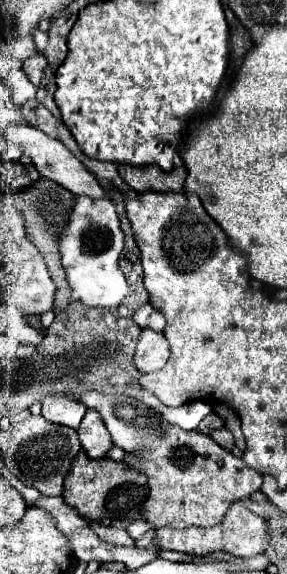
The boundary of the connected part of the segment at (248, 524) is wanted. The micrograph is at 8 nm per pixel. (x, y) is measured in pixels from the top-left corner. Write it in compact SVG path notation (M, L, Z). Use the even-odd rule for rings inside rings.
M234 502L230 510L226 512L226 518L212 526L212 528L198 528L198 526L188 526L188 528L170 528L162 526L156 530L156 546L162 546L166 550L176 550L176 552L186 552L186 554L212 554L212 552L230 552L234 556L254 556L266 550L268 546L268 524L264 518L252 514L242 502Z

